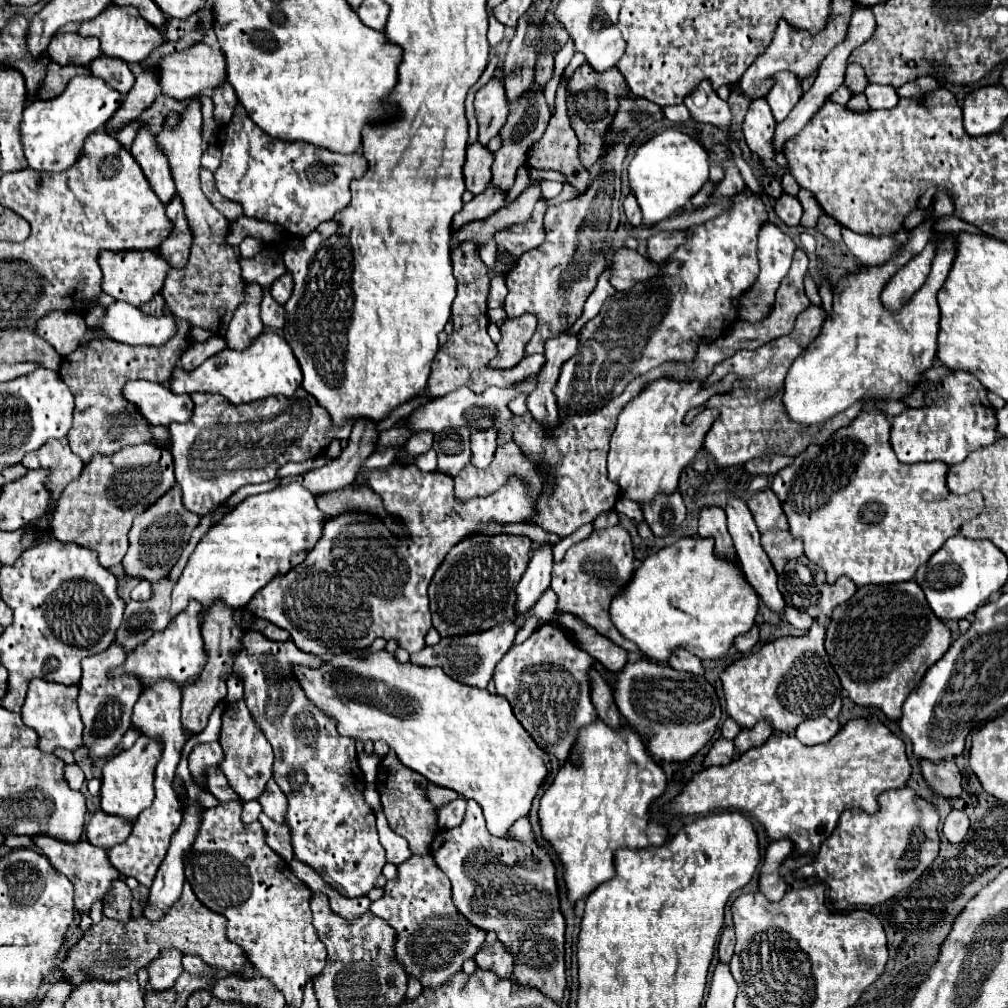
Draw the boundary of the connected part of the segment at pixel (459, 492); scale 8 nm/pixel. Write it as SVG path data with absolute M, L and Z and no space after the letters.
M509 441L501 447L497 447L497 453L495 453L495 459L493 463L487 467L487 469L473 469L471 465L467 465L457 477L455 477L455 497L459 501L469 501L469 499L477 499L477 497L487 497L491 493L495 493L497 489L501 489L511 477L521 477L527 485L527 491L529 491L529 497L533 501L537 501L537 495L541 493L541 473L537 471L535 467L535 461L531 461L531 457L515 443L515 441Z

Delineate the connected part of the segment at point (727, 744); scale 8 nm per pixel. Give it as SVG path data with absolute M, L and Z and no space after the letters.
M717 739L709 753L703 759L703 767L713 767L713 765L727 765L735 757L735 745L733 741L727 739Z

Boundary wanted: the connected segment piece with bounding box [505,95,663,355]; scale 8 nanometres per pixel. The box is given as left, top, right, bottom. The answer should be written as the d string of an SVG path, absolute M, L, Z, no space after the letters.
M629 95L629 99L619 101L619 113L613 119L613 129L609 133L605 147L605 163L601 173L591 181L587 191L561 205L549 207L545 213L545 241L523 253L517 265L507 273L505 283L509 295L505 299L507 319L517 319L525 313L537 317L537 331L525 347L527 355L543 353L545 341L557 337L559 333L573 327L573 323L581 317L583 305L591 295L597 277L607 267L605 247L611 247L613 235L619 227L619 191L621 191L621 163L625 161L625 149L633 141L633 137L647 129L649 125L663 119L663 109L643 97Z

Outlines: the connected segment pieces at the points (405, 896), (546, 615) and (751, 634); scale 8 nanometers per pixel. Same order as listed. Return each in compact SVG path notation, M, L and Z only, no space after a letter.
M413 855L399 867L397 881L385 885L385 895L371 903L371 913L385 919L397 933L397 957L405 971L421 981L423 987L441 985L453 973L461 971L463 961L471 959L483 945L485 933L473 929L451 903L451 885L447 875L429 855Z
M549 587L538 602L525 614L520 614L517 618L519 628L525 625L527 619L532 616L538 616L544 621L549 621L555 612L558 603L558 598L554 591Z
M753 625L753 627L751 627L751 631L747 631L745 635L737 637L735 647L737 647L737 651L739 651L739 653L749 653L757 643L759 643L759 627L757 627L757 625Z

